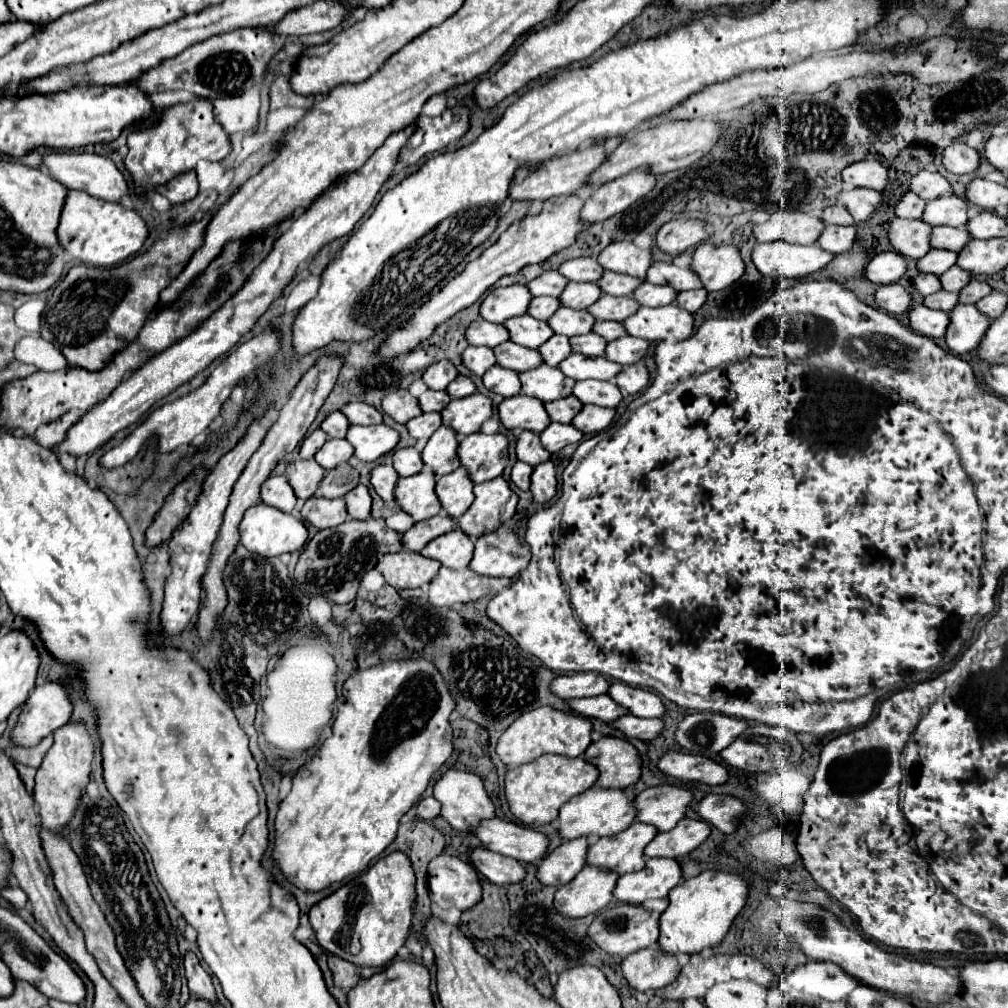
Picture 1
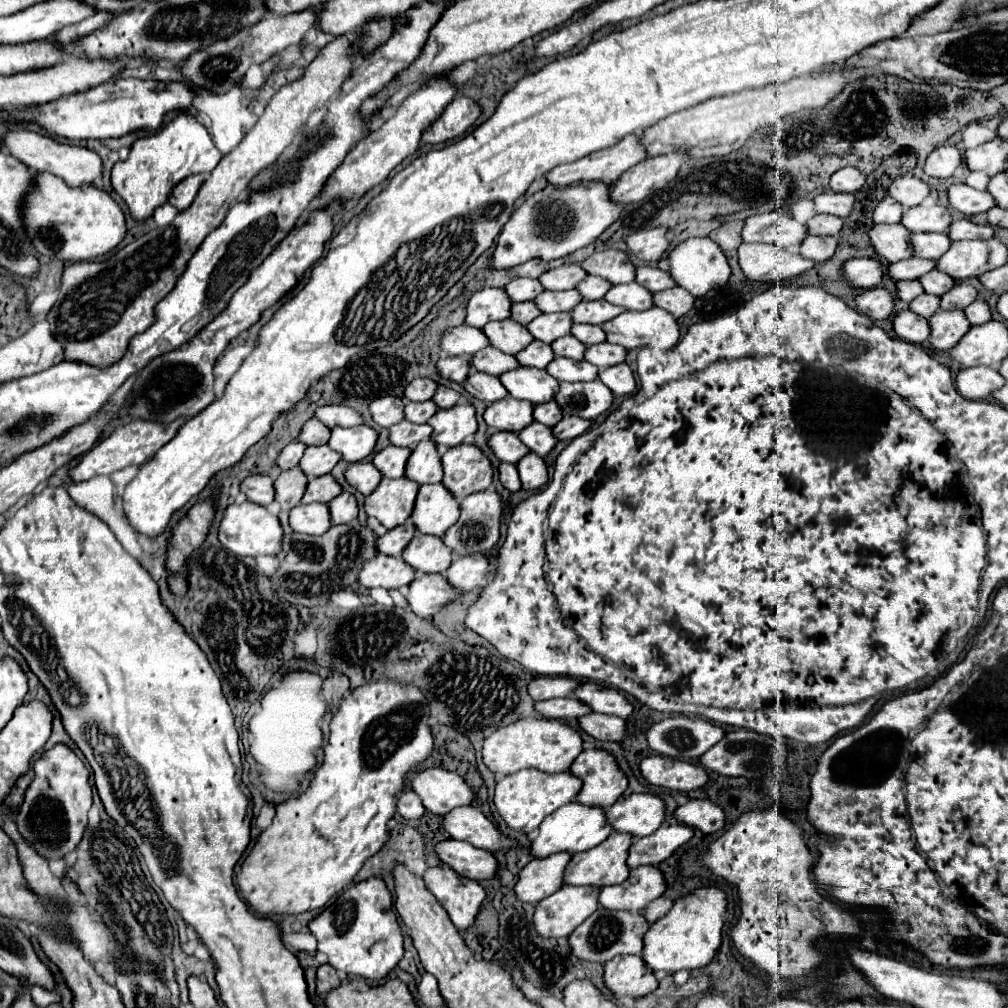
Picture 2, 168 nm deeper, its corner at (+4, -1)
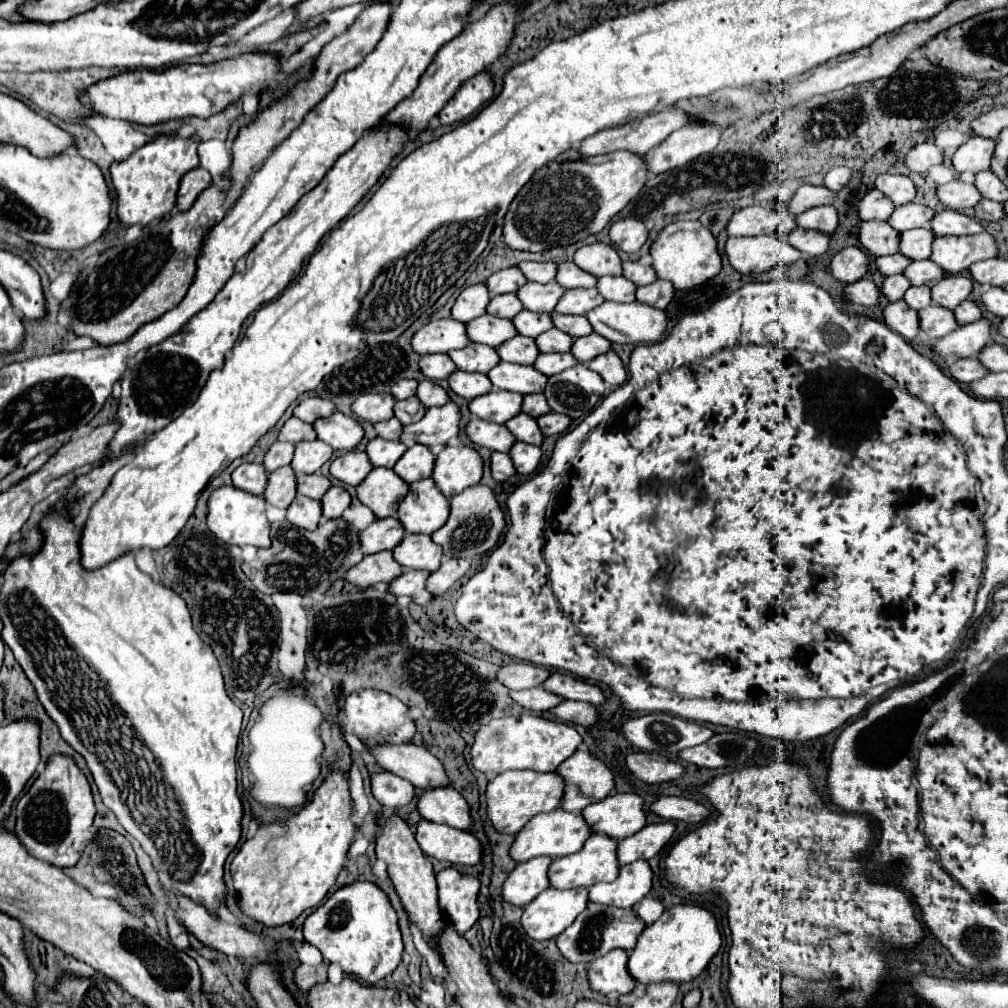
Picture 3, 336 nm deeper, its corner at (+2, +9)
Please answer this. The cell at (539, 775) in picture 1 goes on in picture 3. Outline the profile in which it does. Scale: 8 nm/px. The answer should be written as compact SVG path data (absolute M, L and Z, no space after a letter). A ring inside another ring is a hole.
M518 770L498 774L486 788L486 814L494 830L500 834L518 834L522 826L542 812L552 812L560 806L564 794L564 780L554 774L536 774L532 770Z

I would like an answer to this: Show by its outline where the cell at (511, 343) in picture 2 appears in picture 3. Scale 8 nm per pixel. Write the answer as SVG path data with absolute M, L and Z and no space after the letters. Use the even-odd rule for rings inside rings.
M484 314L480 318L466 322L466 334L468 334L470 342L474 342L474 344L486 344L486 346L496 348L496 346L504 344L508 338L516 336L516 330L510 320L502 320L502 318Z

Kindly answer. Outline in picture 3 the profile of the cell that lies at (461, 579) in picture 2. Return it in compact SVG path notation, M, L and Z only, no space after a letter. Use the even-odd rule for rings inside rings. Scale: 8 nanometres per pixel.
M450 558L450 560L442 560L440 568L434 570L428 580L426 580L426 590L432 594L432 596L440 596L444 594L454 582L458 582L464 574L468 574L470 570L470 562L468 560L456 560L456 558Z

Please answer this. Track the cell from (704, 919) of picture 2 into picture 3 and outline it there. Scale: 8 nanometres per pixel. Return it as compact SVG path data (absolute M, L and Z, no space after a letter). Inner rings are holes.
M690 904L674 906L666 910L652 926L648 926L640 934L638 944L628 960L628 972L638 984L644 986L658 982L670 982L670 984L692 982L702 974L712 956L718 952L720 942L722 940L716 920L708 910Z

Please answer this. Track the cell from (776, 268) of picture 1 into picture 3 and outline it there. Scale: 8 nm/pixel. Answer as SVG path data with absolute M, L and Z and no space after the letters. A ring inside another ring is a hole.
M754 236L754 238L728 238L726 242L726 254L728 254L728 262L730 266L740 272L740 274L756 274L756 272L766 272L774 266L782 266L782 264L792 264L796 260L802 258L802 252L794 250L792 246L788 246L786 240L778 238L778 236Z

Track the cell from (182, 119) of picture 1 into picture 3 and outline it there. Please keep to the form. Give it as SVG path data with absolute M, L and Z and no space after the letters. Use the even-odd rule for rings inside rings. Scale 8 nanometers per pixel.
M156 136L138 148L130 158L110 166L112 186L116 192L116 216L122 226L150 224L172 212L180 178L198 166L198 142L180 136Z

